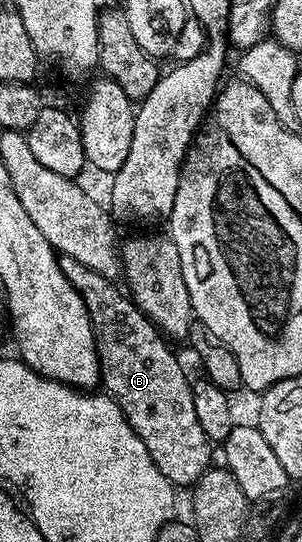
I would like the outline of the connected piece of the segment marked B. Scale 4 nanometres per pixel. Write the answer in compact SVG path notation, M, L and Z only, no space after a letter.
M59 254L58 260L61 272L65 272L65 280L69 280L69 284L77 288L81 300L85 300L85 312L91 321L95 347L99 353L99 377L106 397L112 398L119 405L123 421L130 424L133 432L137 432L153 464L157 464L157 472L161 472L161 476L165 476L165 480L169 480L176 488L194 487L197 479L212 465L213 444L205 436L201 423L197 421L197 412L193 408L192 379L187 378L178 356L167 347L168 339L161 336L159 327L141 313L139 307L122 289L119 291L115 287L116 283L112 279L101 276L101 272L93 268L85 268L81 260L73 260L73 256L68 254Z

